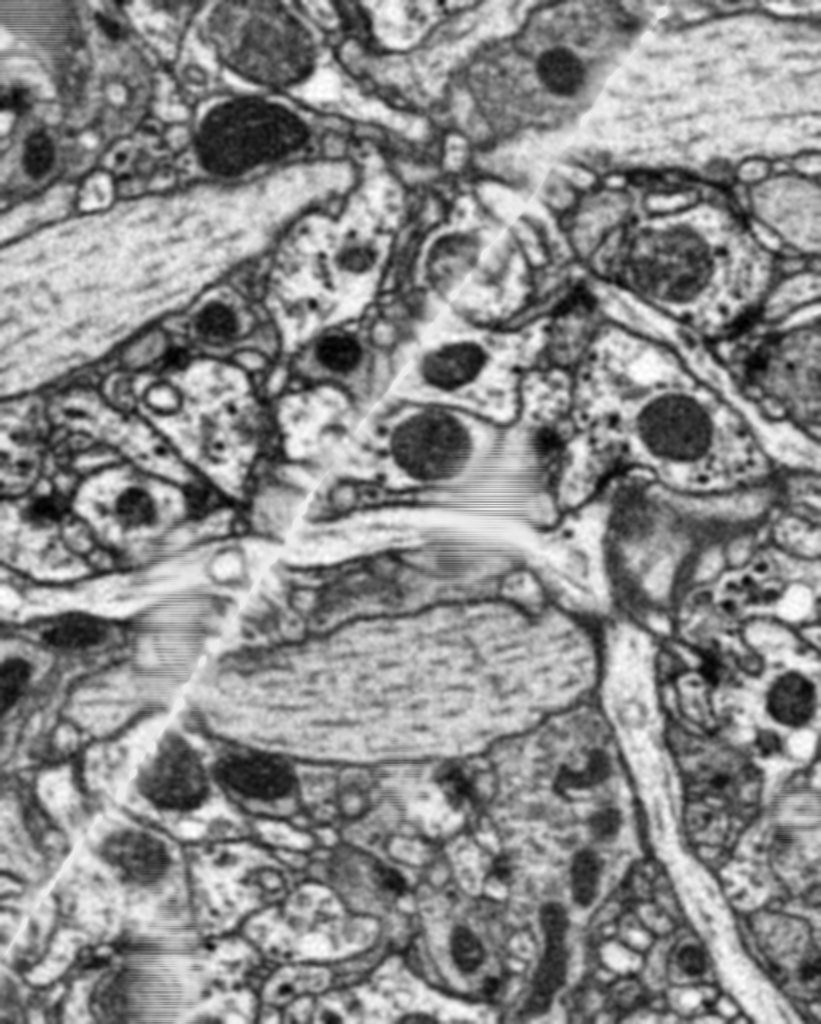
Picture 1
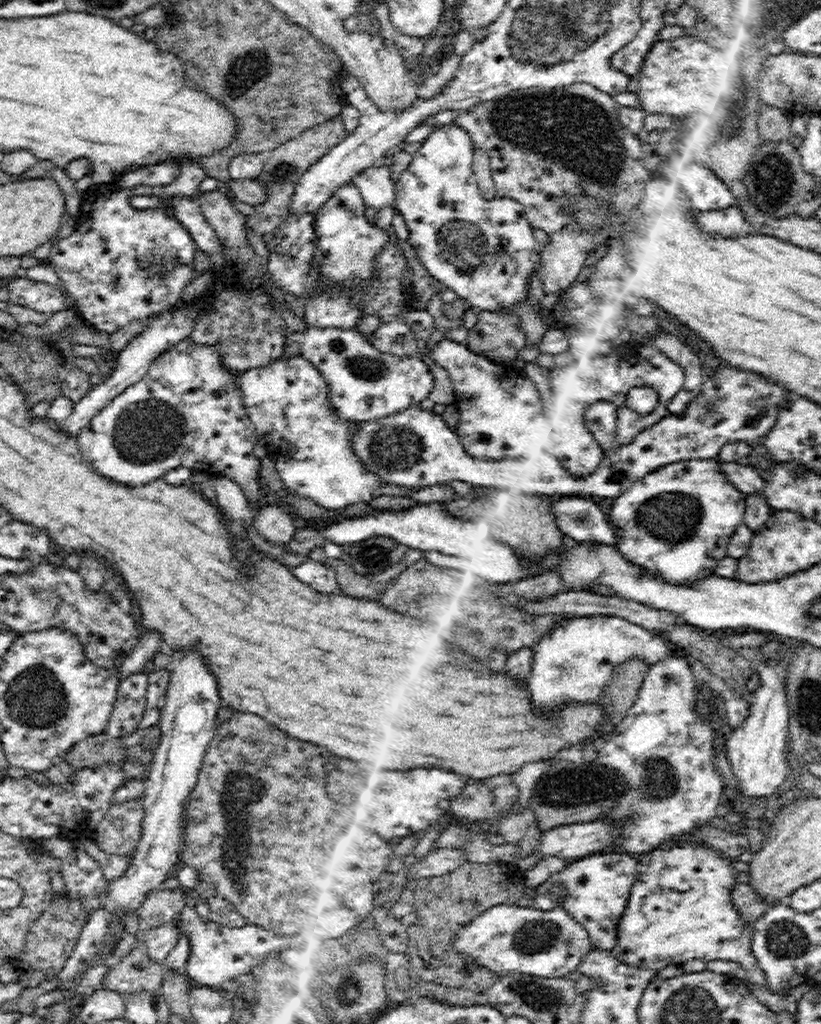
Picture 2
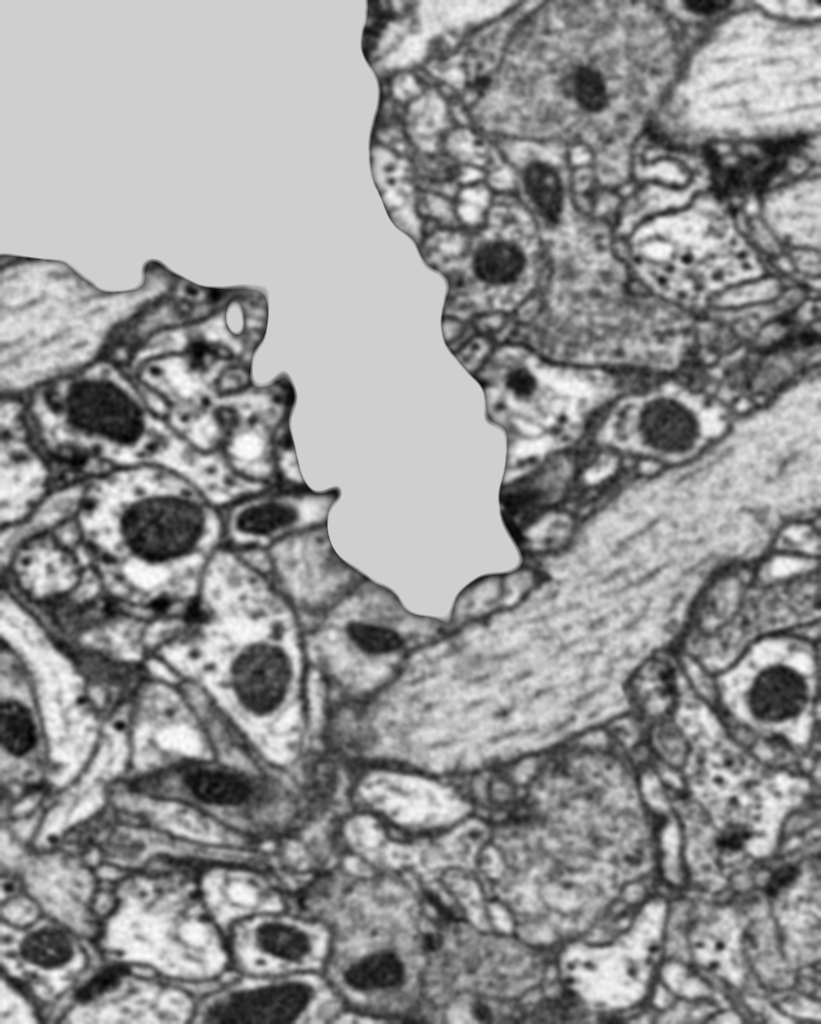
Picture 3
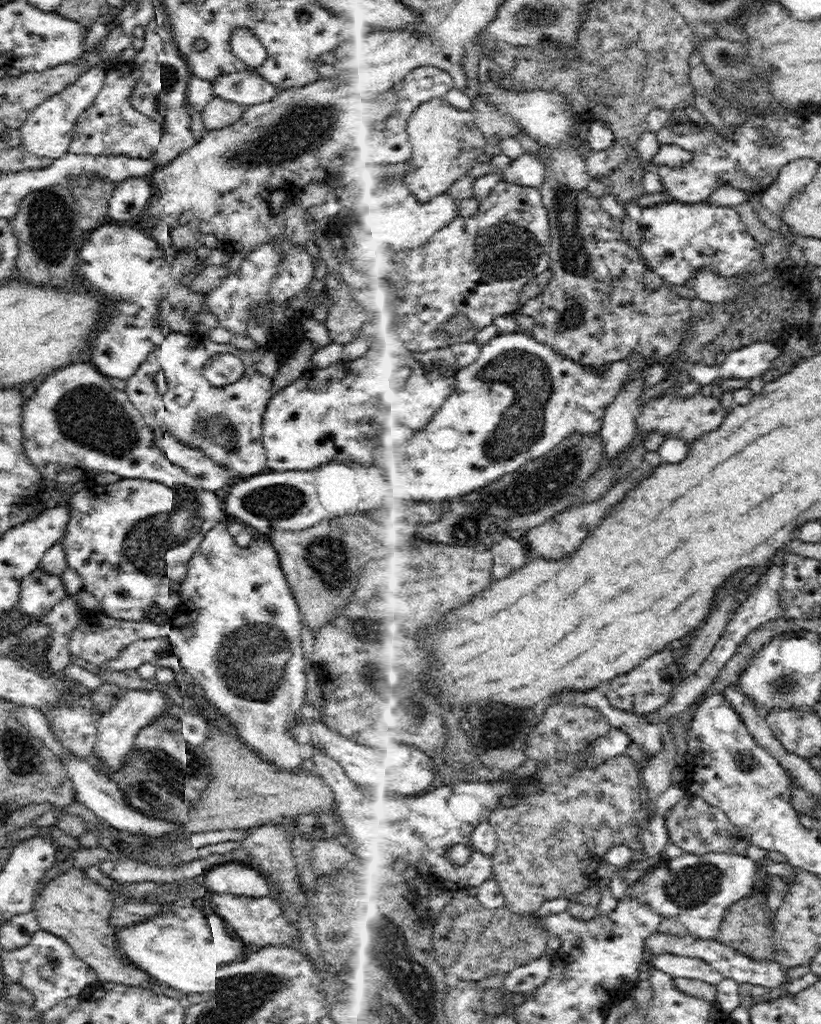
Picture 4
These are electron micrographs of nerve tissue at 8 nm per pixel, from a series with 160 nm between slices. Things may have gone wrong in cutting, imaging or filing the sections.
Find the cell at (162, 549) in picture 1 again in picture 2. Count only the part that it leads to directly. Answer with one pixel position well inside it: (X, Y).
(583, 522)

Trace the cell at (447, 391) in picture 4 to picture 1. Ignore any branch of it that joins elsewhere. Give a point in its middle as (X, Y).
(443, 358)

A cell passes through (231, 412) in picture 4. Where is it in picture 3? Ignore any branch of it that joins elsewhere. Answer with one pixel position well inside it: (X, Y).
(190, 381)

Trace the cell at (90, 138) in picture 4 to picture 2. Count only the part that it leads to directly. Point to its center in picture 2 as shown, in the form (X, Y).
(678, 76)

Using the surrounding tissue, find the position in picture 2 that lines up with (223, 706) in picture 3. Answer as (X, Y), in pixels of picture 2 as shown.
(602, 702)

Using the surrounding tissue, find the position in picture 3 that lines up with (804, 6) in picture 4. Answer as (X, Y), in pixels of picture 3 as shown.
(797, 16)

